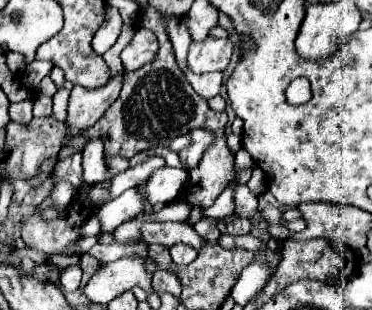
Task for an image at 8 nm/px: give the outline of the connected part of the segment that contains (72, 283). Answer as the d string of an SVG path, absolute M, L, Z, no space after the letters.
M70 265L62 275L60 275L60 283L66 291L76 291L80 285L80 277L82 277L82 269L78 265Z

